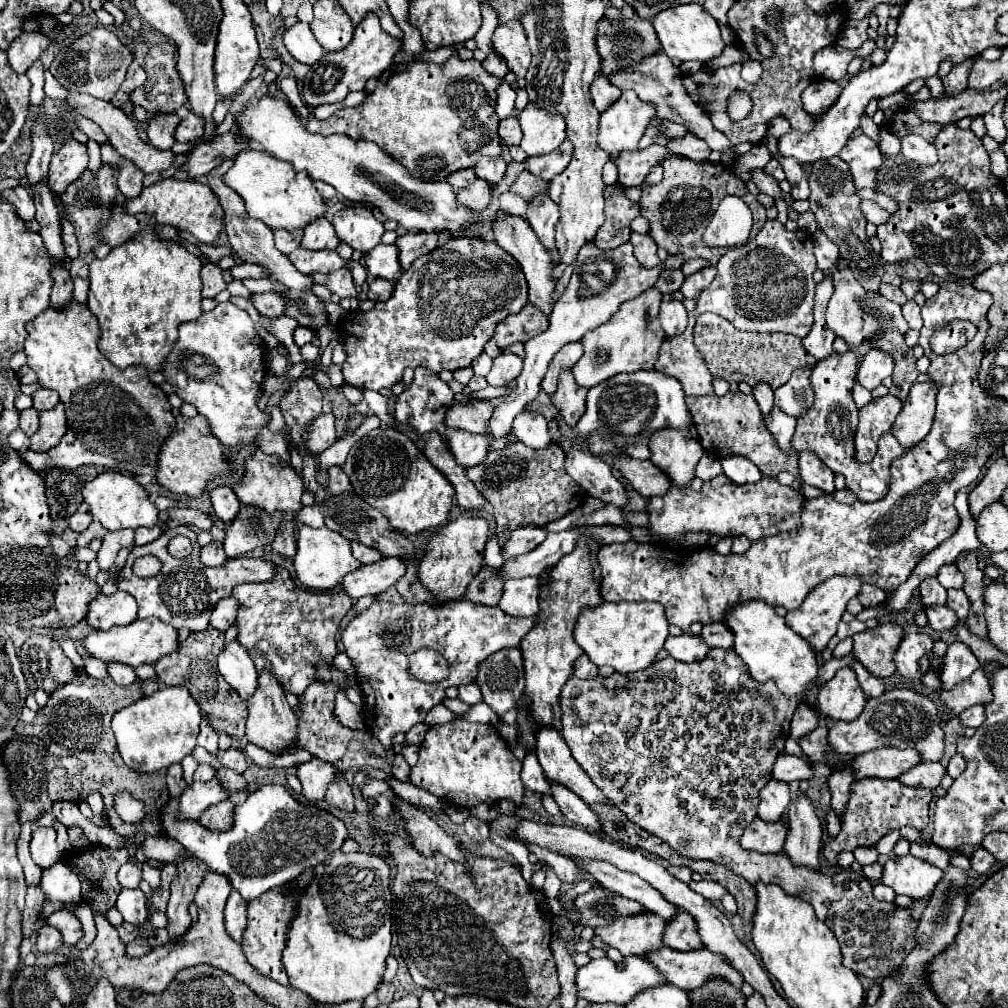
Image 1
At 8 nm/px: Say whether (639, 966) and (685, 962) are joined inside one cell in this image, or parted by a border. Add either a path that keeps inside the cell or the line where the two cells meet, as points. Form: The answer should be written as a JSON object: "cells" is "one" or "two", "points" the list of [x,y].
{"cells":"two","points":[[645,956],[660,968],[665,979],[669,980],[669,984]]}

